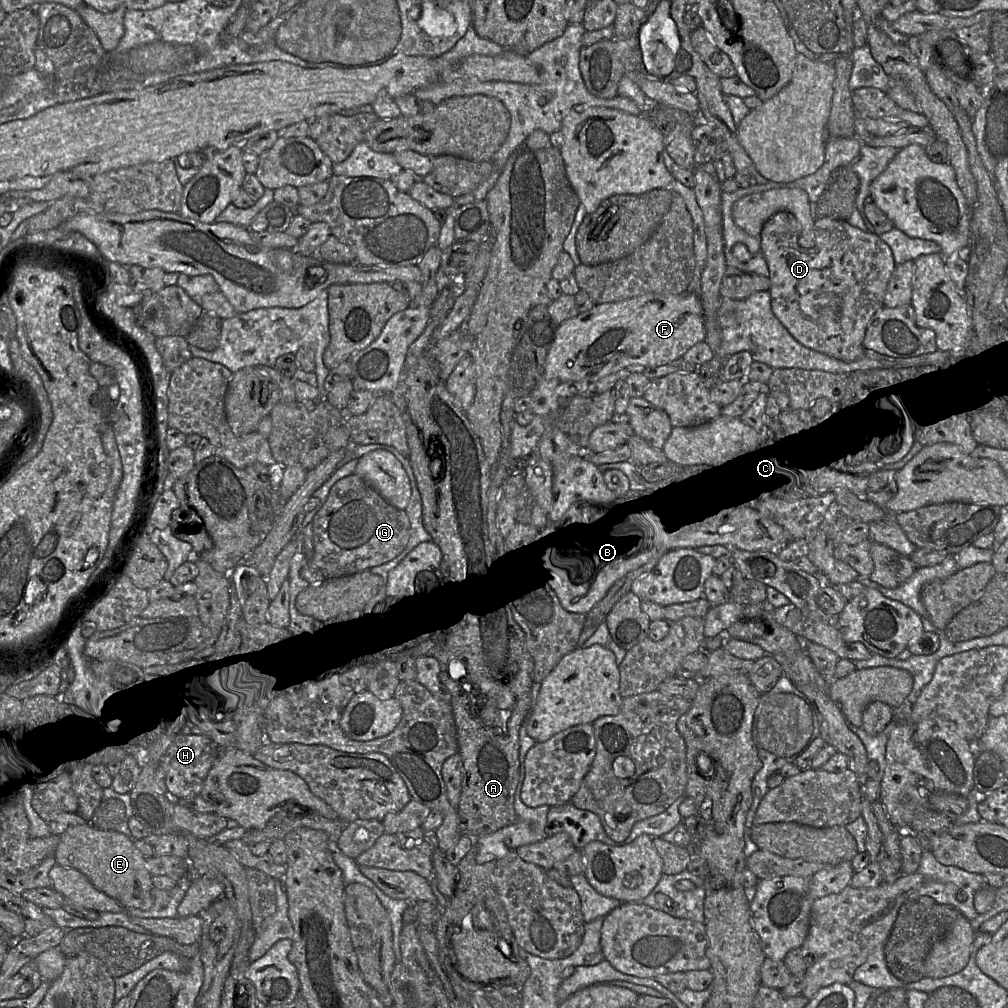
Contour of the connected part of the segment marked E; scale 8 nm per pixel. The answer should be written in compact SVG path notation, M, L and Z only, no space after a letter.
M90 823L69 826L60 835L55 851L57 865L77 869L93 886L116 900L125 909L149 910L154 903L152 875L146 868L146 858L124 834L100 830Z

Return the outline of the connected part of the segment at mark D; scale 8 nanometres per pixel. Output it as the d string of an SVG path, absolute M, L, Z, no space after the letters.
M777 212L763 226L761 237L761 251L769 269L769 279L771 281L770 296L771 308L774 315L788 330L788 332L803 346L827 354L838 360L852 362L861 359L865 354L864 338L867 328L873 316L884 306L884 296L886 294L889 281L896 268L891 248L873 232L862 231L852 226L847 220L836 220L828 217L818 218L814 223L815 245L812 248L804 248L799 244L799 237L802 226L791 212Z

